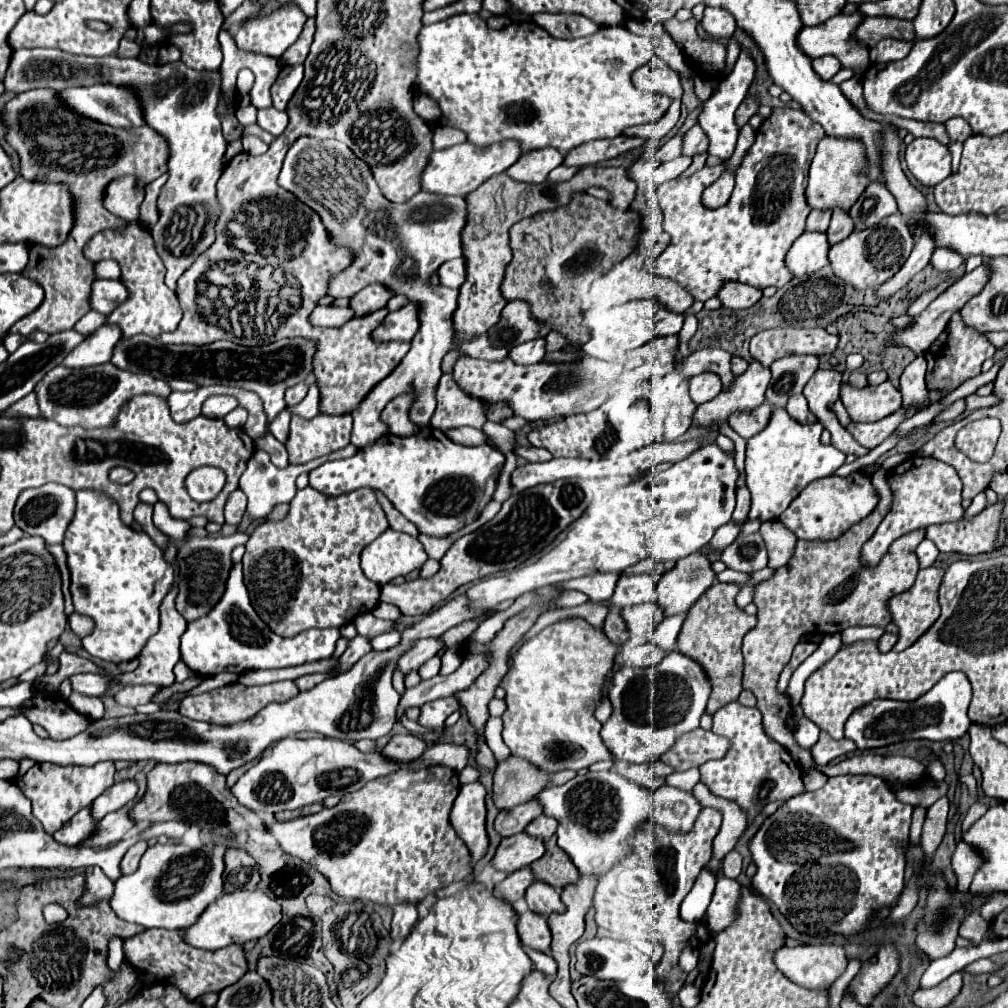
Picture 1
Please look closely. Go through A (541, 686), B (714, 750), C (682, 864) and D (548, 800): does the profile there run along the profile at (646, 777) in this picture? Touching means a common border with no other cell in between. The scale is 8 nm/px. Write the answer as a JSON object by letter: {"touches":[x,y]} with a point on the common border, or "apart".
{"A":{"touches":[615,763]},"B":{"touches":[667,763]},"C":"apart","D":{"touches":[635,781]}}

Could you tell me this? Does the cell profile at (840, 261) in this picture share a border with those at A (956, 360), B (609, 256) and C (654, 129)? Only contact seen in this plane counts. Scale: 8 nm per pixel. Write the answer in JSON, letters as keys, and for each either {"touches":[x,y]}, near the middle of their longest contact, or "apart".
{"A":"apart","B":"apart","C":"apart"}

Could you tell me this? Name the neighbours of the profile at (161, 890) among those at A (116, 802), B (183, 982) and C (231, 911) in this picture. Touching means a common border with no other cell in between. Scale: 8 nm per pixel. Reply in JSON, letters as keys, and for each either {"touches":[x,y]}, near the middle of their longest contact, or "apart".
{"A":"apart","B":{"touches":[165,928]},"C":{"touches":[204,911]}}

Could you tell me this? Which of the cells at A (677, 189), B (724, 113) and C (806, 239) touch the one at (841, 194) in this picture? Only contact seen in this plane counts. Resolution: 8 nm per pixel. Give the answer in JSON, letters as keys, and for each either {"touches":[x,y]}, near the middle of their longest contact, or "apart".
{"A":{"touches":[808,174]},"B":"apart","C":"apart"}

